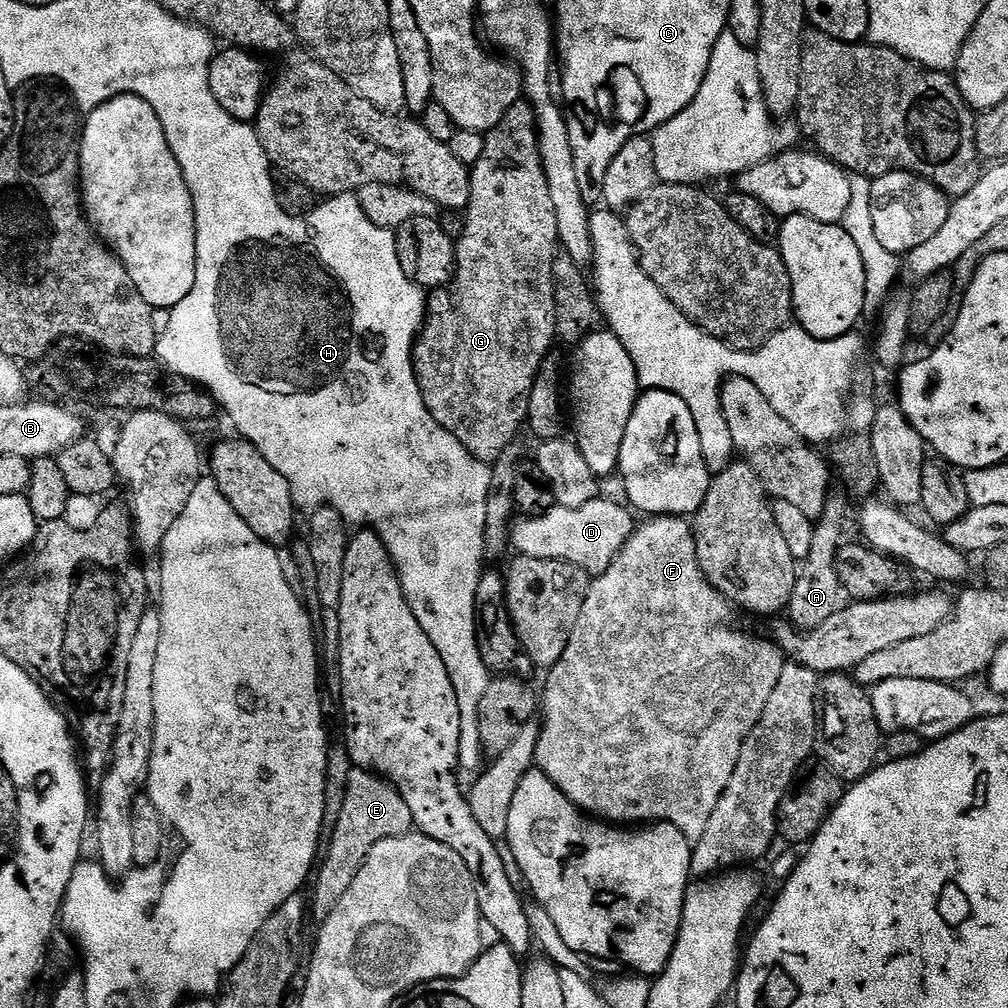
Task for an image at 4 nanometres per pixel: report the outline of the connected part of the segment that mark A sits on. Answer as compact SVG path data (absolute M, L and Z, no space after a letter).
M836 494L829 495L824 512L814 527L814 543L810 545L810 554L797 567L794 594L790 594L786 616L802 632L818 630L818 626L823 626L830 618L834 618L834 614L846 607L846 593L838 578L836 559L845 539L843 524L847 516L847 498Z

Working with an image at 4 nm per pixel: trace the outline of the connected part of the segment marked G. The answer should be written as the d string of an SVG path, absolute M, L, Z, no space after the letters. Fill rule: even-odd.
M520 99L494 126L491 132L484 137L484 149L482 150L482 159L477 164L471 165L472 174L472 193L470 202L464 216L464 229L456 240L456 273L454 278L444 288L435 289L427 297L426 311L424 314L424 323L416 337L416 347L412 350L412 365L416 371L416 381L422 390L422 398L426 402L426 410L474 458L478 458L484 464L492 466L495 461L501 457L502 450L521 435L520 427L525 427L528 418L528 403L532 387L536 381L536 376L540 372L540 367L544 365L545 360L549 359L552 343L557 343L556 332L556 308L555 308L555 278L554 266L558 255L558 245L560 244L560 235L558 234L558 218L554 214L554 202L550 198L550 186L546 182L546 170L542 166L540 157L540 140L536 136L536 112L528 103L527 99Z

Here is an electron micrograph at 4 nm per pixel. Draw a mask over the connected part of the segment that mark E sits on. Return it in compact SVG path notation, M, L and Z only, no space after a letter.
M353 767L346 786L346 803L342 806L342 814L338 814L338 826L334 826L334 838L330 838L330 846L323 849L314 876L316 893L312 900L310 896L311 915L317 916L320 922L327 919L334 906L342 902L342 894L350 890L350 882L358 878L358 870L362 870L370 850L374 850L378 842L386 842L386 838L409 835L413 828L410 806L402 802L402 794L398 794L396 787L374 772Z

